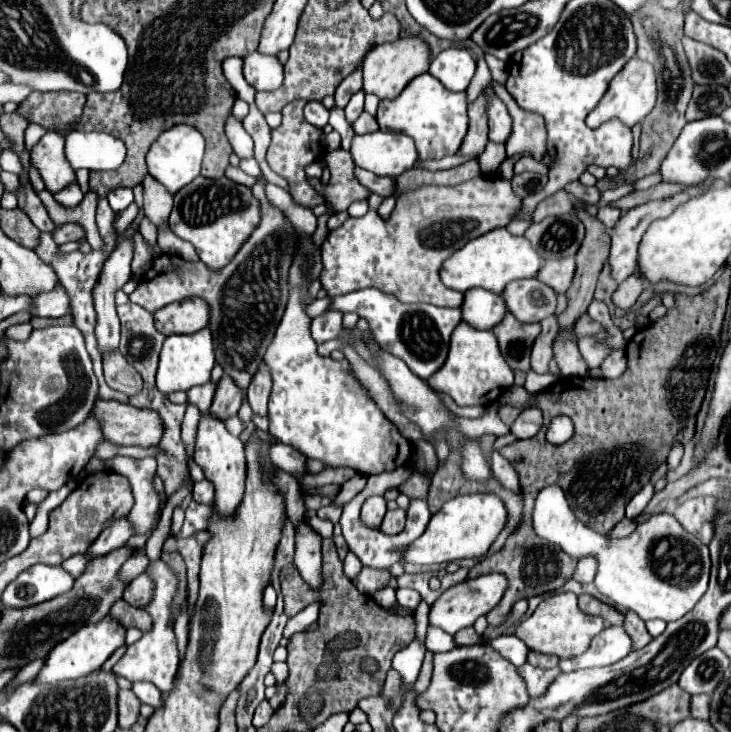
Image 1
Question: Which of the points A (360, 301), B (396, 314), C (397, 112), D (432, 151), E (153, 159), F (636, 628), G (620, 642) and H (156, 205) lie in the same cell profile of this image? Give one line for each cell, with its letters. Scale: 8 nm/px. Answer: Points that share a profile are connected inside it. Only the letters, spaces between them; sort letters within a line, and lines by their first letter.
A B
C D
E
F
G
H

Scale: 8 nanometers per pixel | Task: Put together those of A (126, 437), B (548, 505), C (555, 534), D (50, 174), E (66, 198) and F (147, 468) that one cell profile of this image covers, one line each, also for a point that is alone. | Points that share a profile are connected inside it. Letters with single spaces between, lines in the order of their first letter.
A
B C
D
E
F

